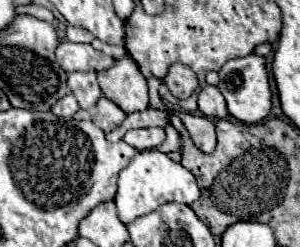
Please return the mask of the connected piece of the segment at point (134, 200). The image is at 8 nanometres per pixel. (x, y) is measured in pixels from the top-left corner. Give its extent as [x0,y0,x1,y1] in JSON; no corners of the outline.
[114,151,200,223]

